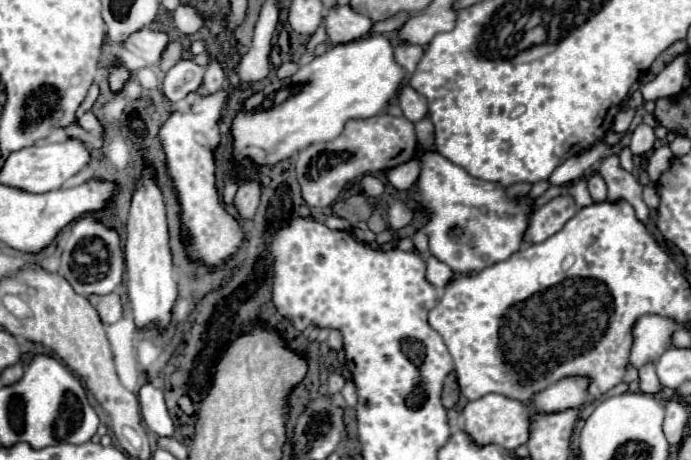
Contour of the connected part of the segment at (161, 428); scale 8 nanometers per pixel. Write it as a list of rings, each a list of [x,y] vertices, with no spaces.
[[[146,383],[138,391],[138,399],[140,399],[140,407],[142,407],[142,417],[148,425],[148,429],[158,437],[170,437],[174,433],[174,423],[168,415],[166,403],[164,403],[164,393],[156,385]]]

